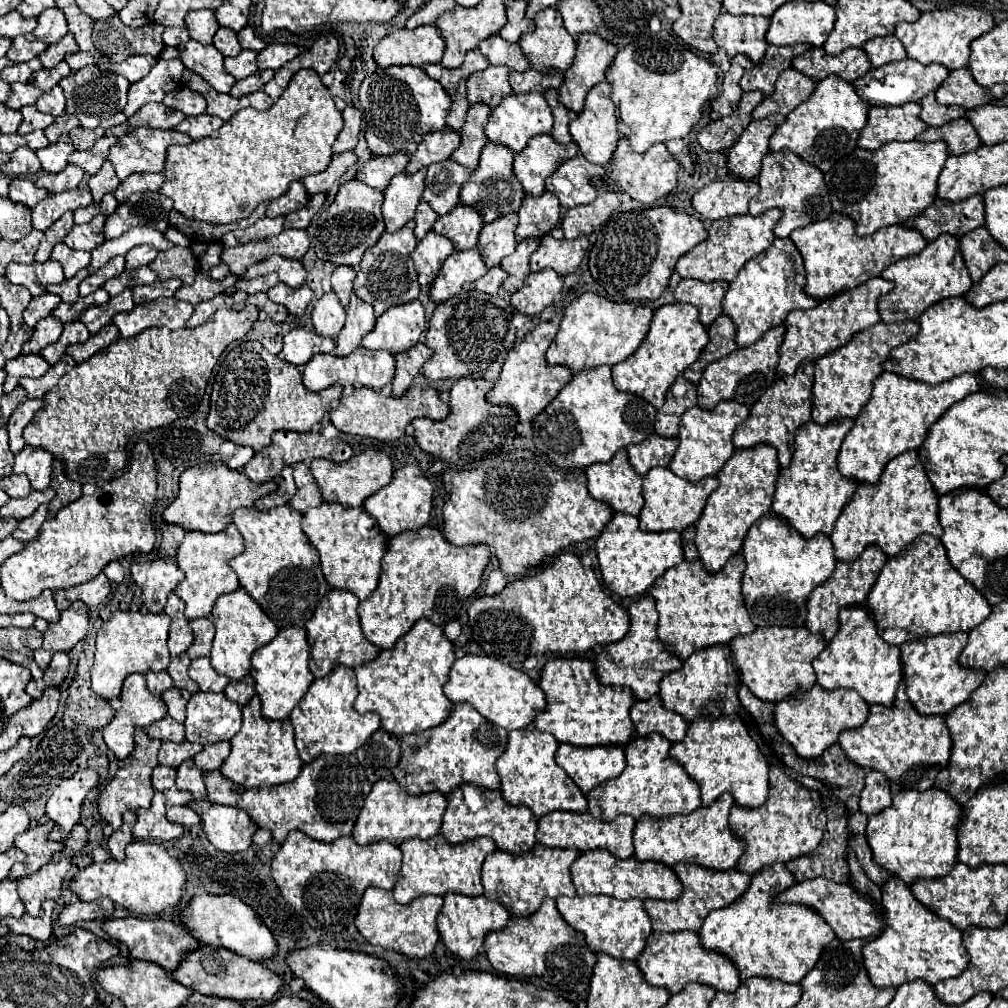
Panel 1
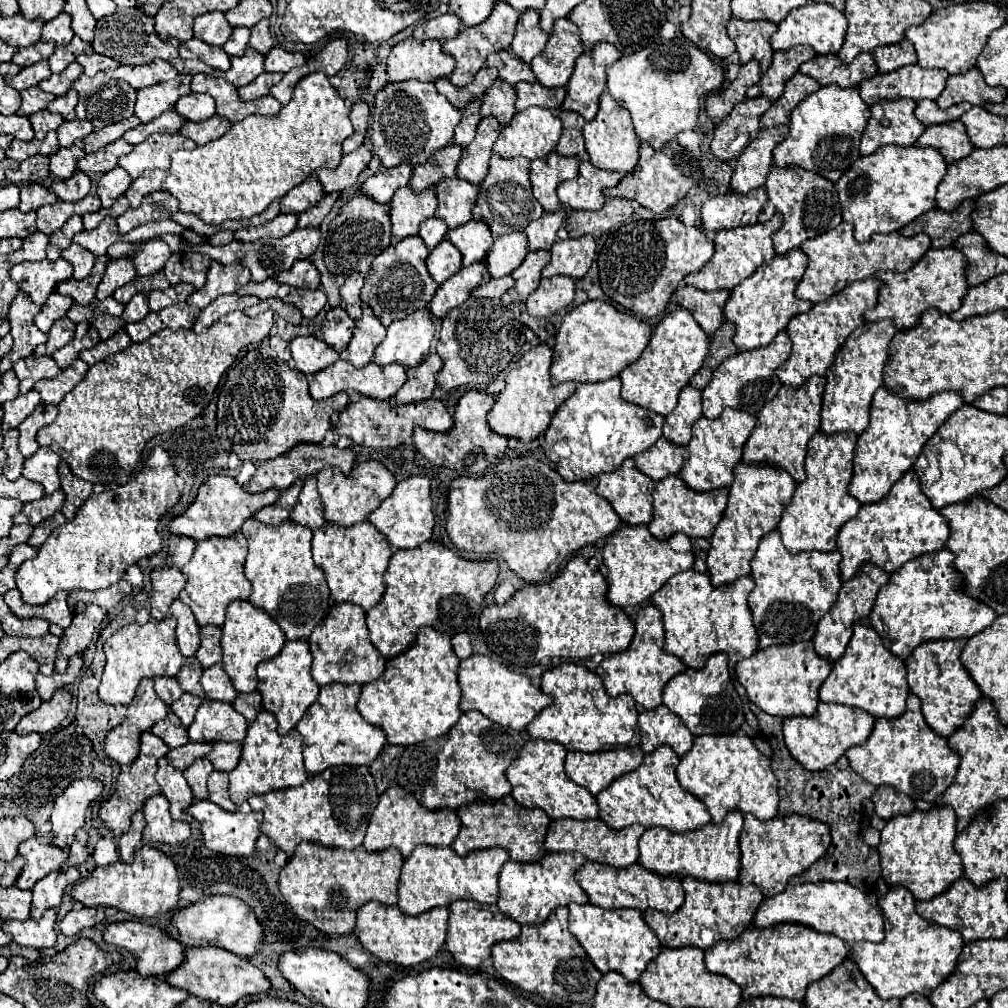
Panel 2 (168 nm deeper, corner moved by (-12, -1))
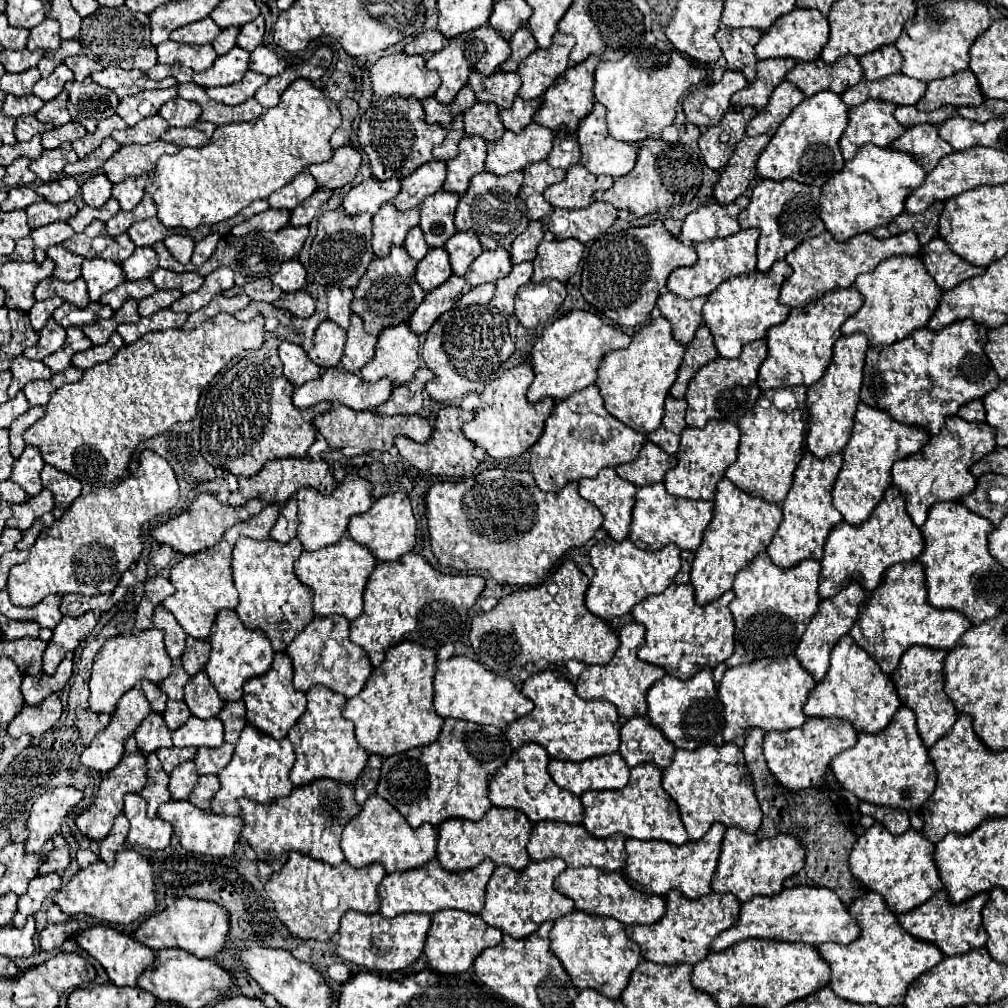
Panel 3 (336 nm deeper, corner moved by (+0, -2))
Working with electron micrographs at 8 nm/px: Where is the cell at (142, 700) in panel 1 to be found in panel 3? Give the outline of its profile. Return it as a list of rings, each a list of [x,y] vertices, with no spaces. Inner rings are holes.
[[[134,687],[134,689],[126,691],[126,695],[118,701],[116,711],[112,713],[108,727],[106,727],[102,733],[98,733],[98,735],[92,739],[92,743],[82,751],[80,763],[82,763],[84,767],[92,769],[92,771],[98,771],[98,773],[108,773],[110,769],[114,769],[114,767],[118,765],[118,761],[122,759],[126,737],[130,737],[130,735],[136,731],[136,727],[144,721],[144,717],[148,717],[148,715],[150,715],[150,707],[148,707],[148,701],[146,701],[142,689],[140,689],[140,687]]]

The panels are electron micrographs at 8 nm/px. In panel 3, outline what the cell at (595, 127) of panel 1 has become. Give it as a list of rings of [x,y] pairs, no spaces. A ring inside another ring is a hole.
[[[594,103],[594,109],[590,115],[586,115],[576,131],[576,141],[580,143],[580,163],[594,175],[610,175],[610,177],[622,177],[632,171],[636,165],[636,147],[630,143],[622,143],[610,137],[606,129],[606,109],[600,103]]]

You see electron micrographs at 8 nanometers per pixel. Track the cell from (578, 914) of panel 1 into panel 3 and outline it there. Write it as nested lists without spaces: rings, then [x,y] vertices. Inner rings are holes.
[[[572,911],[554,921],[550,931],[550,951],[560,959],[578,991],[596,989],[608,999],[618,999],[628,985],[630,973],[640,963],[640,947],[624,933],[624,925],[612,917],[592,917],[584,911]]]

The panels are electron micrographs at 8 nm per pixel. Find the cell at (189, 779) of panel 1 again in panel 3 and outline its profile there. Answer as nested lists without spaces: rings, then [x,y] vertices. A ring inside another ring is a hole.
[[[186,761],[182,765],[178,765],[172,773],[170,773],[170,793],[172,793],[172,799],[188,799],[188,795],[192,793],[194,785],[198,783],[198,771],[196,771],[196,765],[194,761]]]

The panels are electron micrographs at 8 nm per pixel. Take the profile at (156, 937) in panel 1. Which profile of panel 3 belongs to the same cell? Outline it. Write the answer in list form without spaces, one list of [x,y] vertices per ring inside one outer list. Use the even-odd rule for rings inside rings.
[[[94,925],[86,931],[82,931],[76,937],[76,943],[90,955],[94,957],[104,969],[112,985],[126,985],[126,987],[136,987],[136,979],[142,975],[144,969],[148,969],[154,963],[154,951],[132,939],[130,935],[124,935],[108,925]]]

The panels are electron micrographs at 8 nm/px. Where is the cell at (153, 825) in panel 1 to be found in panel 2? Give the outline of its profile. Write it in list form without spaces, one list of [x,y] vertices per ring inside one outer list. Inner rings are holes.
[[[162,794],[148,798],[142,812],[146,818],[144,840],[180,844],[190,838],[190,824],[172,820],[172,816],[168,814],[168,800]]]

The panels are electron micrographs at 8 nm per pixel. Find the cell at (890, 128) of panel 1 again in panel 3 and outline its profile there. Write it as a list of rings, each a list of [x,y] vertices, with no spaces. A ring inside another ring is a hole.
[[[868,99],[866,103],[848,109],[848,127],[840,139],[840,151],[846,161],[850,161],[866,143],[884,149],[906,131],[894,119],[894,109],[892,103],[876,99]]]

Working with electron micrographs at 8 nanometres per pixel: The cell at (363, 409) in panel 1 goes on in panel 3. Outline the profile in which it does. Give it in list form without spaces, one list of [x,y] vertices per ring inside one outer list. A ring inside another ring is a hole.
[[[334,405],[328,413],[318,415],[316,419],[312,419],[314,429],[328,441],[330,447],[336,449],[344,449],[344,447],[356,447],[360,451],[388,451],[394,445],[394,437],[396,435],[404,435],[416,443],[424,443],[430,433],[432,427],[428,423],[428,419],[420,417],[420,415],[396,415],[396,417],[380,417],[376,413],[370,411],[352,411],[350,407],[344,405]]]

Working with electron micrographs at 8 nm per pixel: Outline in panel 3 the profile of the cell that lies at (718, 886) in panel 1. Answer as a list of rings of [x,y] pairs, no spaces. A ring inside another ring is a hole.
[[[670,891],[664,895],[666,899],[666,913],[654,925],[628,925],[626,935],[634,943],[640,945],[640,953],[646,961],[662,963],[662,965],[696,965],[708,955],[708,945],[712,939],[734,927],[740,913],[740,903],[734,895],[724,893],[708,893],[700,899],[684,899],[678,891]]]

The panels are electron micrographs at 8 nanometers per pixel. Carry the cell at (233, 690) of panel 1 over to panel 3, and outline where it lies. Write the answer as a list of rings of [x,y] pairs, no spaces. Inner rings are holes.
[[[244,701],[224,703],[222,711],[218,713],[218,719],[224,725],[224,741],[236,745],[242,729],[246,727],[246,707],[244,707]]]

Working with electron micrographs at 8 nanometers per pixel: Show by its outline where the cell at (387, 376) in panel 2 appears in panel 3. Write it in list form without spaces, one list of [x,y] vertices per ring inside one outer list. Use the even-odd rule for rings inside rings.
[[[332,367],[332,369],[324,369],[318,379],[308,381],[302,387],[294,389],[292,403],[298,409],[306,409],[306,407],[312,407],[312,405],[316,405],[320,401],[330,401],[330,403],[338,401],[340,405],[346,405],[346,407],[350,407],[354,411],[374,411],[374,407],[388,401],[390,393],[392,393],[392,383],[388,379],[380,379],[376,383],[366,383],[356,373],[348,373],[348,371],[340,369],[340,367]]]

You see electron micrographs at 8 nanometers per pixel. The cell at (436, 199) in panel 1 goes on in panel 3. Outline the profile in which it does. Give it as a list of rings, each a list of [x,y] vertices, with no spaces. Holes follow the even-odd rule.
[[[438,191],[428,195],[420,205],[420,229],[428,247],[444,247],[444,243],[456,233],[454,211],[460,195]]]

